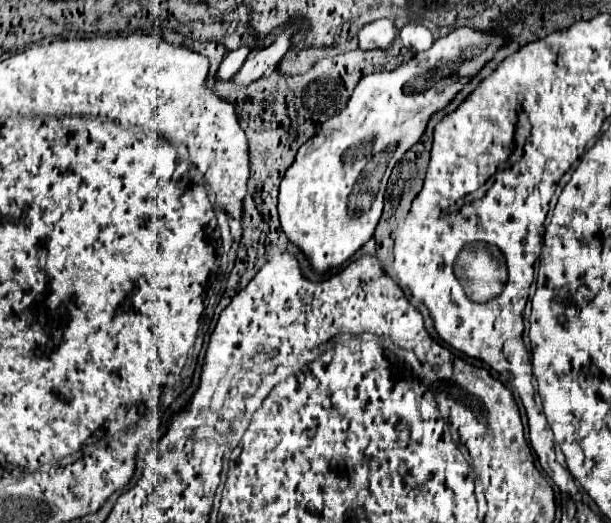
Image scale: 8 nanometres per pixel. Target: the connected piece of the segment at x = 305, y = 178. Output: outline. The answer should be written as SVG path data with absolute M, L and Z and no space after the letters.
M458 27L456 31L448 33L446 37L440 37L434 41L434 45L424 51L422 55L416 55L408 65L398 67L396 71L380 71L366 75L354 89L350 101L346 107L330 117L314 137L310 137L300 149L294 159L294 163L288 167L282 183L280 183L280 195L278 195L278 211L280 211L280 225L286 237L292 245L296 245L308 259L314 273L322 275L334 267L342 267L366 241L374 237L376 225L382 215L384 201L378 195L378 199L372 203L368 213L362 213L360 217L348 215L348 195L364 169L364 165L376 155L390 147L390 167L402 157L404 151L408 151L418 139L422 137L428 117L436 111L440 111L460 89L466 81L470 81L480 67L492 55L502 47L506 39L502 35L490 35L490 33L478 33L468 27Z

